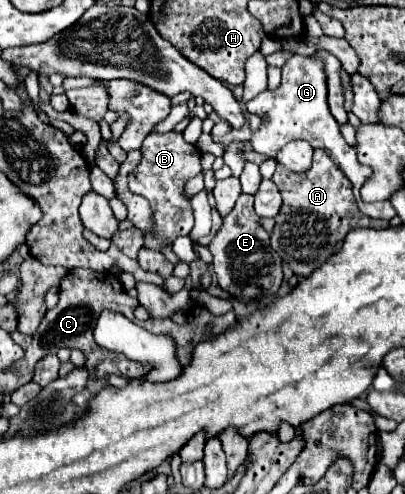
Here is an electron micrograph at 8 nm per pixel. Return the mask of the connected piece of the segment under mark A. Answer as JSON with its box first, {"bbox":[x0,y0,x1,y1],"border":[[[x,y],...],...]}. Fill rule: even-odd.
{"bbox":[271,151,389,279],"border":[[[323,151],[313,153],[313,163],[307,173],[291,173],[287,167],[277,165],[273,183],[283,195],[283,207],[275,217],[275,229],[271,235],[271,247],[289,263],[293,273],[303,279],[313,269],[327,261],[341,247],[345,235],[355,227],[389,227],[389,221],[371,219],[357,209],[353,199],[351,181]]]}

